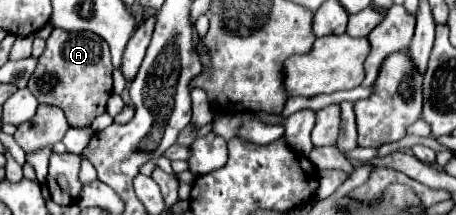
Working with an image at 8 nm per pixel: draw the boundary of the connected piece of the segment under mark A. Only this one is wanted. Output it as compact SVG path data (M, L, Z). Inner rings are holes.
M54 28L46 52L38 58L38 70L34 70L28 88L40 104L58 106L66 114L70 126L90 126L98 114L106 112L106 102L112 94L112 62L108 44L98 38L98 34Z

